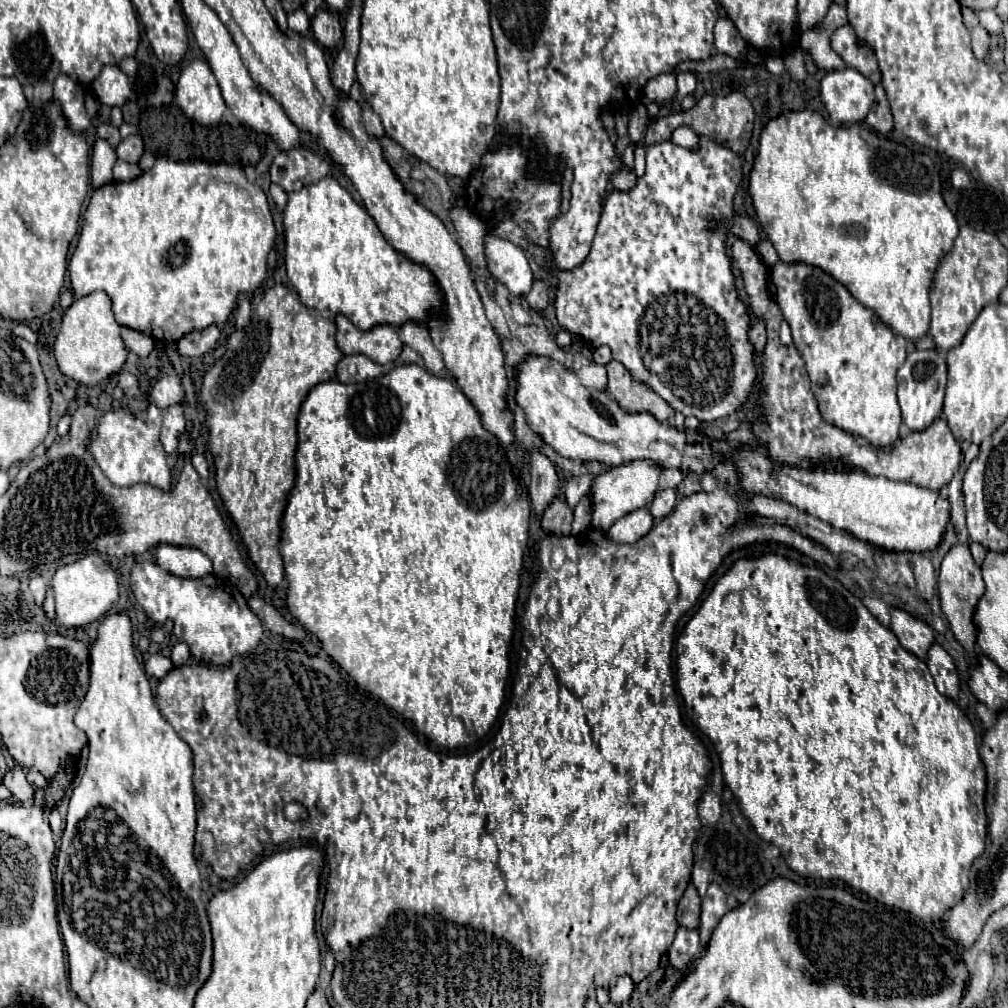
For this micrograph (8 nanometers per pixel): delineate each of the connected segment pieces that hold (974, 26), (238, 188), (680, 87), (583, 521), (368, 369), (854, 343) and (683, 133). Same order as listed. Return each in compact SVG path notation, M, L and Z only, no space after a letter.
M964 8L962 12L964 12L964 24L966 24L966 28L968 28L970 36L972 36L972 50L974 50L974 56L982 60L982 58L986 58L986 54L988 54L990 34L986 32L986 28L980 24L978 16L976 16L972 10Z
M160 156L156 160L156 164L150 170L146 170L140 178L136 178L132 182L110 182L110 184L94 190L90 204L84 212L78 246L76 246L76 250L70 258L70 264L68 264L72 290L74 290L76 298L84 298L86 294L102 290L110 296L114 318L120 326L134 328L134 330L138 330L154 340L160 340L160 342L176 342L192 330L204 330L212 324L216 324L216 326L222 324L232 314L238 292L252 292L260 286L260 282L266 276L266 256L268 256L268 252L274 244L274 236L276 236L276 232L272 232L272 230L274 230L272 214L268 208L266 194L256 184L248 182L246 174L240 168L226 163L176 162L166 156Z
M680 72L677 74L677 92L676 98L681 100L687 95L692 94L697 87L697 77L692 72Z
M586 494L578 506L574 508L574 522L572 522L572 534L582 536L590 526L590 494Z
M364 354L344 356L338 364L338 380L346 384L358 384L358 382L370 382L384 374L384 366L372 362Z
M778 260L772 268L772 282L776 284L776 302L792 328L794 346L806 362L822 418L852 436L866 438L872 446L884 448L894 444L902 422L896 400L896 370L906 360L906 342L898 340L890 326L886 326L870 308L860 304L838 280L816 266L804 262L786 264Z
M682 126L682 128L674 130L672 142L678 144L678 146L682 146L682 148L688 148L688 150L698 150L700 136L694 130L690 130L690 126Z

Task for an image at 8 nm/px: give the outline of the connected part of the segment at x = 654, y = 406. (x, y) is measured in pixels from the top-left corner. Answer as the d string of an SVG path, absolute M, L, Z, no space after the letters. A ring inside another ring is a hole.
M616 360L608 362L606 370L608 370L608 392L612 390L612 398L622 406L622 410L626 410L628 414L648 412L654 418L658 418L658 422L668 422L670 418L674 418L674 410L670 406L666 412L666 400L654 394L654 390L650 390L648 386L634 382L620 362Z

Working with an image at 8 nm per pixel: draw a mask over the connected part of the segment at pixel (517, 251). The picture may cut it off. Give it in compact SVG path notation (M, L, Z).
M488 232L484 238L484 256L492 278L502 282L514 296L522 296L530 290L534 276L522 248Z

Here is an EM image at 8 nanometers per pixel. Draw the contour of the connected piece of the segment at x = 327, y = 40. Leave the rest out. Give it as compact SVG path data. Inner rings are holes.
M328 10L316 12L312 20L312 32L316 42L324 48L336 48L342 42L342 26L338 18Z

